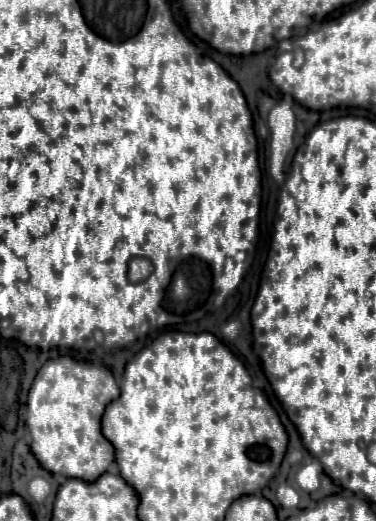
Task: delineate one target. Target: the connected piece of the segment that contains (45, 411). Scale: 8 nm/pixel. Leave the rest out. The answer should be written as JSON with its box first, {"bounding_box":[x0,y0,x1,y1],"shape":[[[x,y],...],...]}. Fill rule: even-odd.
{"bounding_box":[26,355,118,481],"shape":[[[62,355],[56,359],[48,359],[34,377],[32,389],[28,393],[28,413],[26,425],[32,435],[32,453],[40,461],[44,469],[50,473],[60,473],[66,477],[78,477],[84,481],[96,481],[102,473],[108,471],[110,463],[114,461],[114,445],[102,435],[100,421],[104,415],[106,405],[118,397],[118,385],[114,381],[112,371],[106,365],[94,363],[80,363],[70,355]]]}

